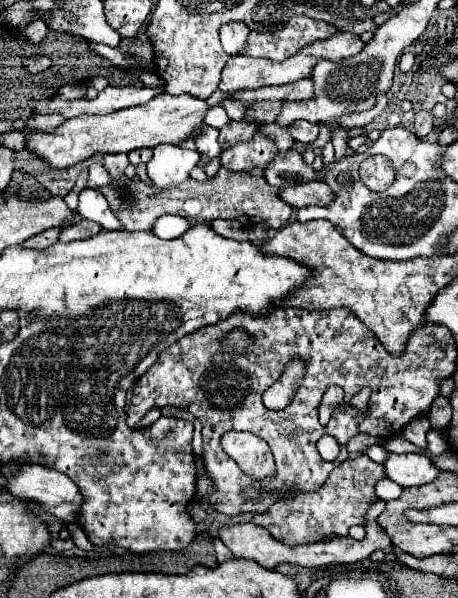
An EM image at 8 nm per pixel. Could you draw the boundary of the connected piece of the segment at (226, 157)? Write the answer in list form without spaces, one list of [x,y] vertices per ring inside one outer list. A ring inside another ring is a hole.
[[[262,130],[254,132],[252,140],[248,142],[240,142],[240,144],[234,144],[226,150],[220,152],[220,164],[226,166],[228,170],[236,170],[236,172],[242,172],[246,168],[262,168],[266,166],[266,162],[270,162],[270,158],[274,158],[274,140],[264,134]]]

